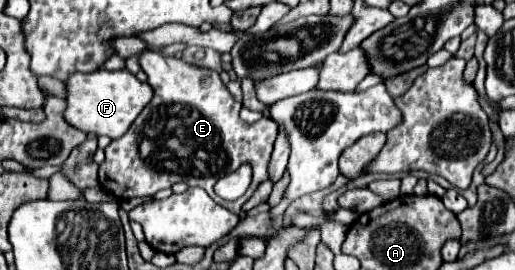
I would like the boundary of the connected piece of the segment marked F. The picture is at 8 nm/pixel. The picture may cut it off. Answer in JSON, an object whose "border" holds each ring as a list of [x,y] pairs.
{"border":[[[97,69],[93,73],[73,73],[65,81],[67,89],[67,109],[63,113],[65,121],[75,129],[85,133],[93,133],[97,137],[107,135],[109,139],[123,137],[141,109],[153,99],[153,91],[147,83],[141,83],[127,69],[121,71],[105,71]]]}

